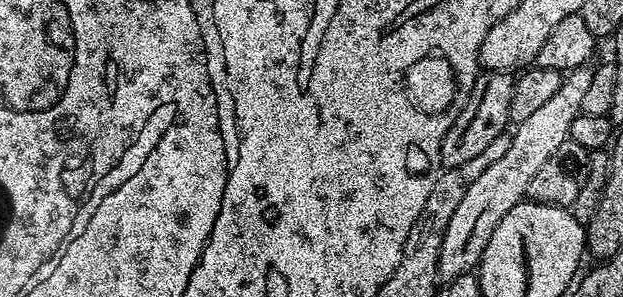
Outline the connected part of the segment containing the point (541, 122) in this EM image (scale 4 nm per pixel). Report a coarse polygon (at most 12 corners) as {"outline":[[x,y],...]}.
{"outline":[[591,72],[514,125],[505,155],[465,190],[439,255],[440,281],[478,269],[537,170],[568,143]]}

